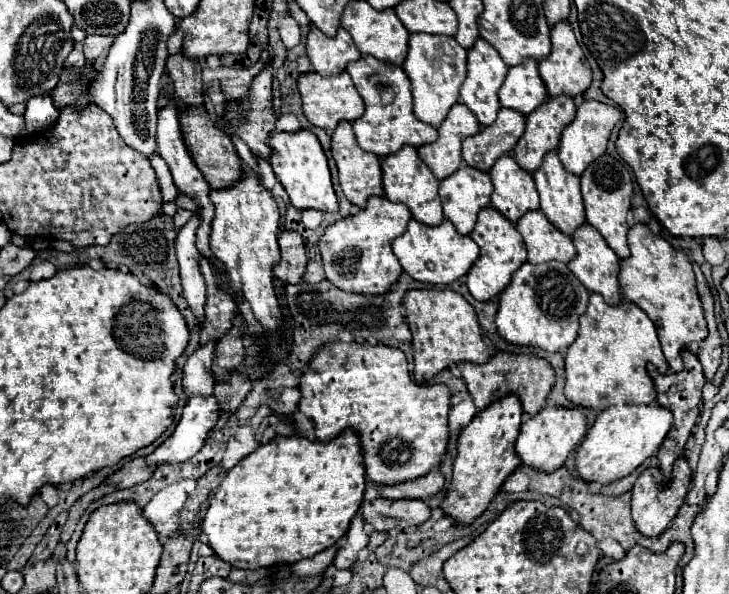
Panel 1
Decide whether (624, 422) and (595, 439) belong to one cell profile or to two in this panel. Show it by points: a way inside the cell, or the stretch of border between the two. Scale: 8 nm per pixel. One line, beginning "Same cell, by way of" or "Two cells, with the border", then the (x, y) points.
Same cell, by way of (608, 441)

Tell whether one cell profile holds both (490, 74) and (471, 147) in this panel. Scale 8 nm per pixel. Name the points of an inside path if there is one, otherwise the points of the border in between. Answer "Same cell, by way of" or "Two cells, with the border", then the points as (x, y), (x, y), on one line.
Two cells, with the border (481, 126), (489, 126), (490, 124), (493, 124), (496, 121), (498, 112), (500, 111), (501, 107)

